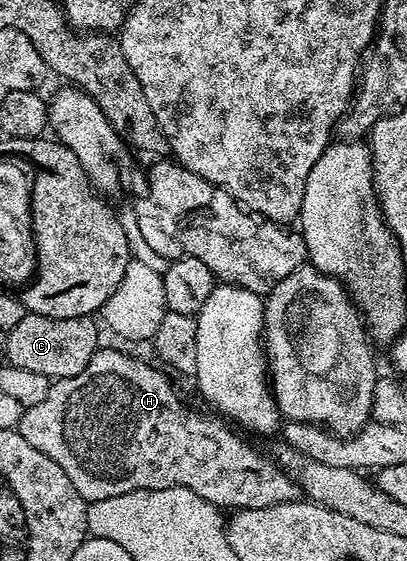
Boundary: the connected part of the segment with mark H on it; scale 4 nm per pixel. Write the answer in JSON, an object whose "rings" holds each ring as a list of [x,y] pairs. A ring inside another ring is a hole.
{"rings":[[[103,346],[98,352],[95,352],[89,365],[85,366],[81,373],[74,375],[73,378],[61,378],[54,381],[49,394],[45,394],[43,401],[37,402],[37,406],[24,408],[23,417],[19,419],[17,430],[21,434],[21,438],[25,438],[25,442],[29,442],[29,446],[37,446],[37,450],[41,450],[41,454],[53,458],[53,462],[57,462],[57,466],[61,466],[61,470],[65,470],[65,474],[69,474],[69,482],[73,482],[73,486],[87,503],[105,501],[106,498],[117,498],[117,494],[129,494],[133,490],[161,490],[162,488],[188,488],[193,490],[193,494],[205,498],[205,502],[215,505],[220,510],[228,510],[227,508],[231,508],[230,510],[241,508],[261,510],[265,506],[277,506],[296,499],[297,489],[294,480],[283,473],[282,468],[275,463],[270,455],[262,456],[257,449],[250,448],[245,441],[234,436],[230,432],[232,429],[222,419],[216,418],[214,415],[211,416],[190,412],[179,401],[179,396],[175,393],[170,378],[165,373],[158,372],[153,365],[146,364],[145,361],[138,360],[137,357],[130,356],[127,352]]]}

